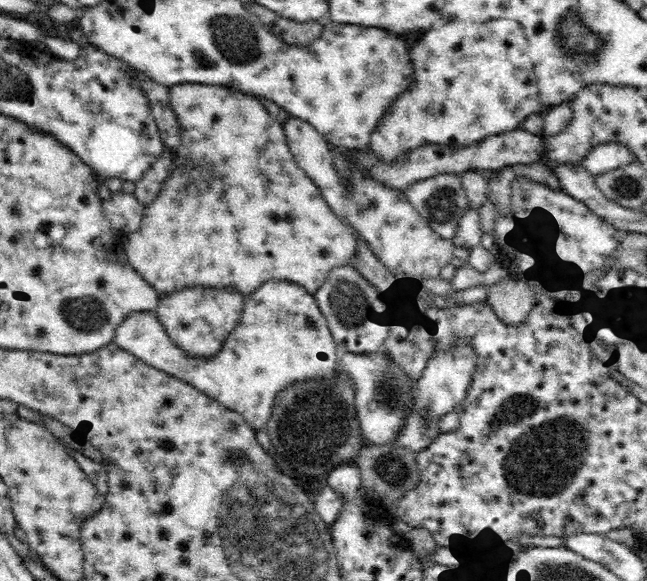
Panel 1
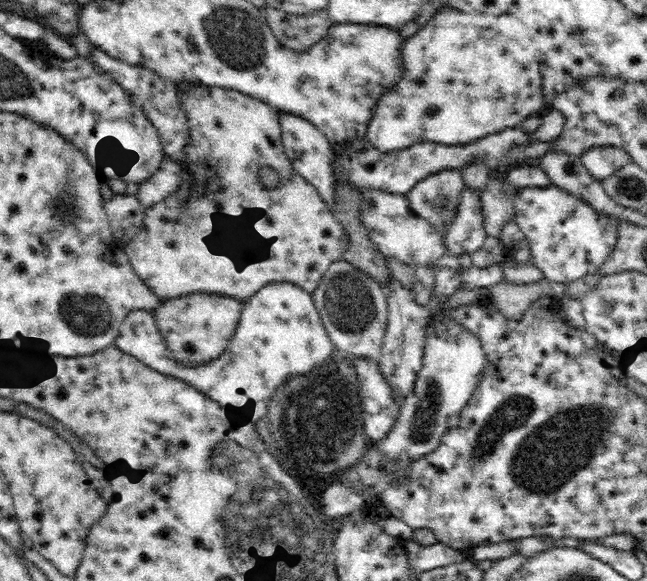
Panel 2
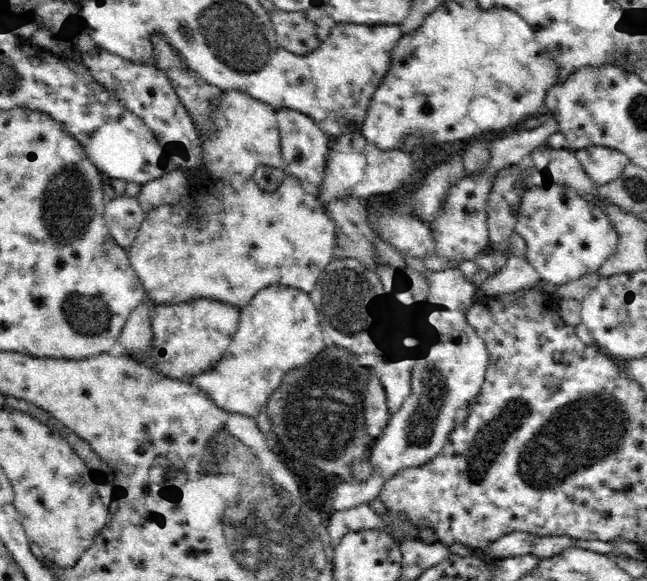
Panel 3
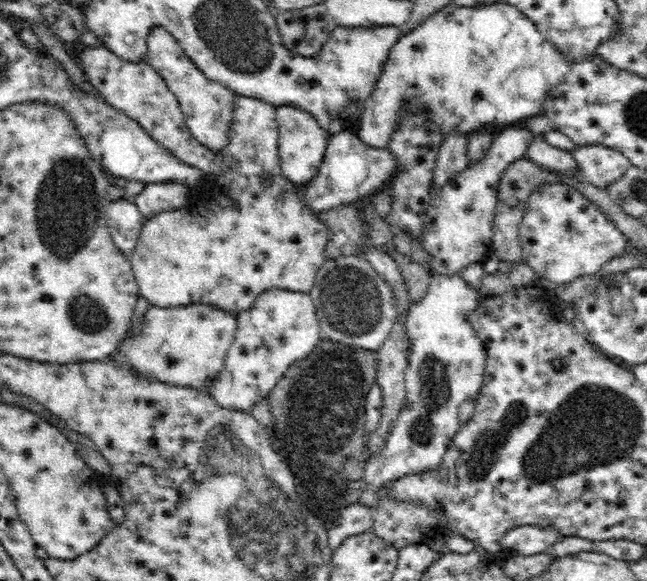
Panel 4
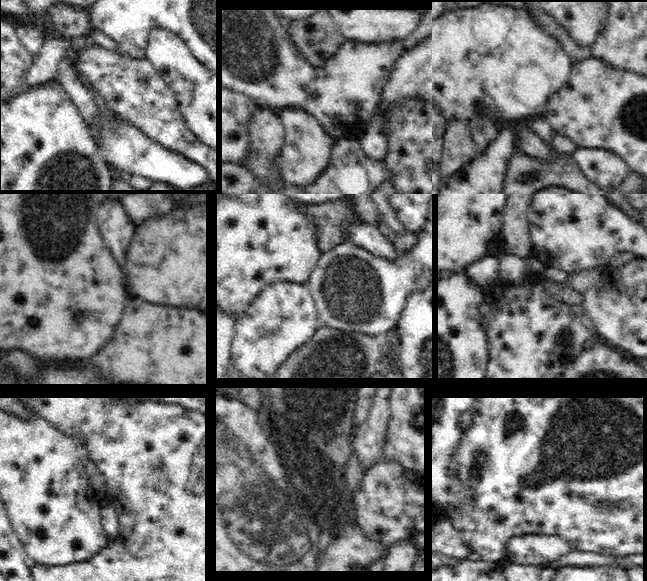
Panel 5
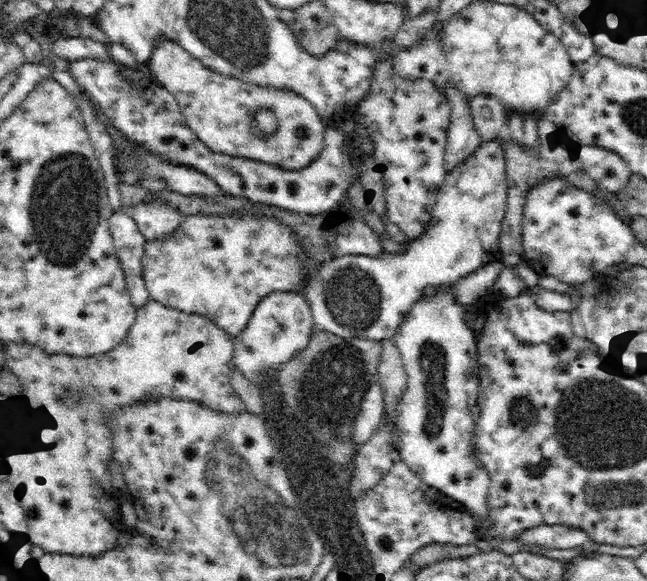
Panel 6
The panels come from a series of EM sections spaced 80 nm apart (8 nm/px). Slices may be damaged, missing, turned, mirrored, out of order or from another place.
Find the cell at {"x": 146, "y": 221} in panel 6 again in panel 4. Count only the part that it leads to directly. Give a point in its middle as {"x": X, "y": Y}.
{"x": 156, "y": 198}

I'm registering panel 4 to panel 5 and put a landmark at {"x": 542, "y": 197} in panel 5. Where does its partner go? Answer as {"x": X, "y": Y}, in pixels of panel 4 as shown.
{"x": 536, "y": 207}

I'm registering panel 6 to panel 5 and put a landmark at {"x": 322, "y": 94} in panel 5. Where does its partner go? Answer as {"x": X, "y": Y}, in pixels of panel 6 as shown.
{"x": 316, "y": 85}

